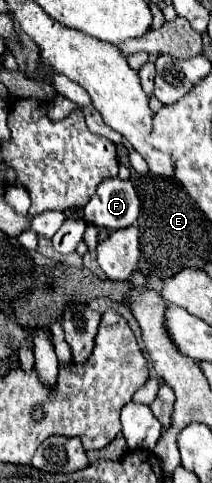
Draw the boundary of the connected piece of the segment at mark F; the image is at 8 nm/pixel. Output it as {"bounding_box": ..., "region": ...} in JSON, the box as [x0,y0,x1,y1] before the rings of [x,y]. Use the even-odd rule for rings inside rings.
{"bounding_box":[83,177,141,231],"region":[[[119,177],[99,183],[97,193],[83,207],[85,223],[105,227],[109,231],[131,227],[141,211],[141,203],[135,195],[131,181]]]}

